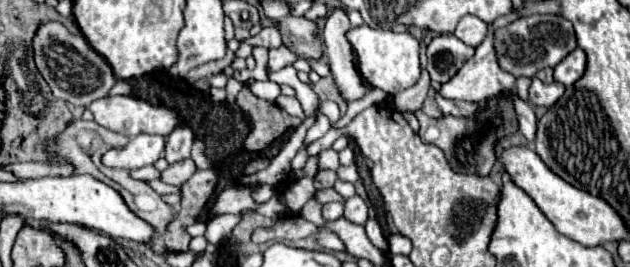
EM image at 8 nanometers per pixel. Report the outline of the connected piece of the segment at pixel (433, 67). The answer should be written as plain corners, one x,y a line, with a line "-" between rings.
440,34
432,38
426,50
426,58
428,58
426,70
432,82
438,82
438,84
448,82
472,54
474,54
474,48
464,44
454,34

